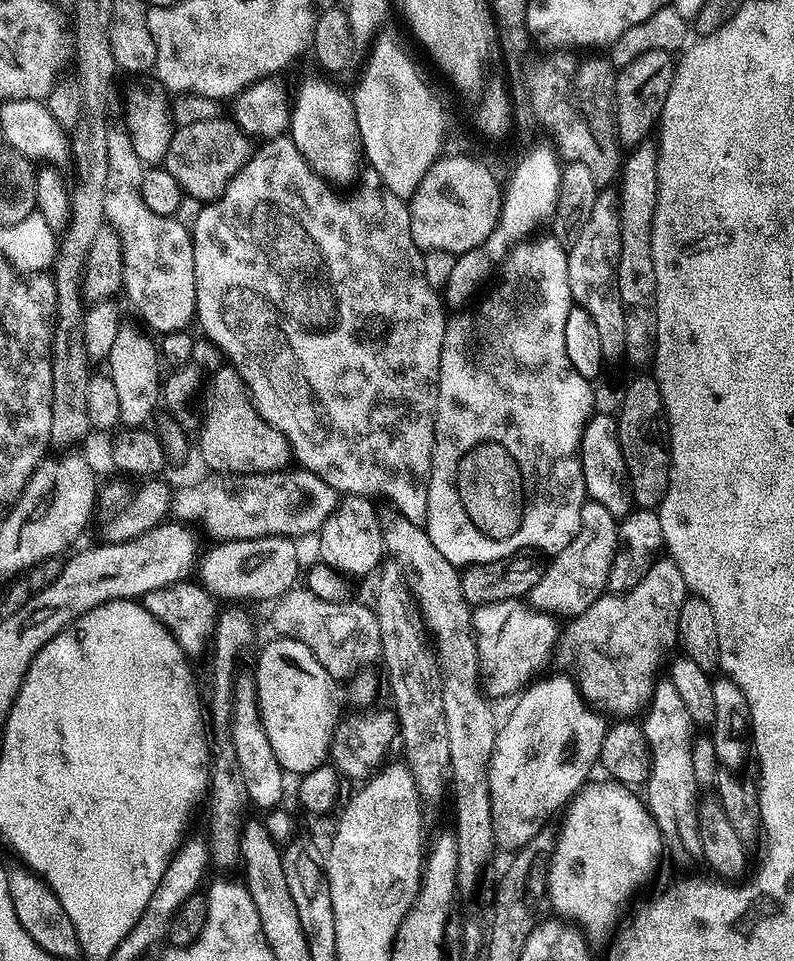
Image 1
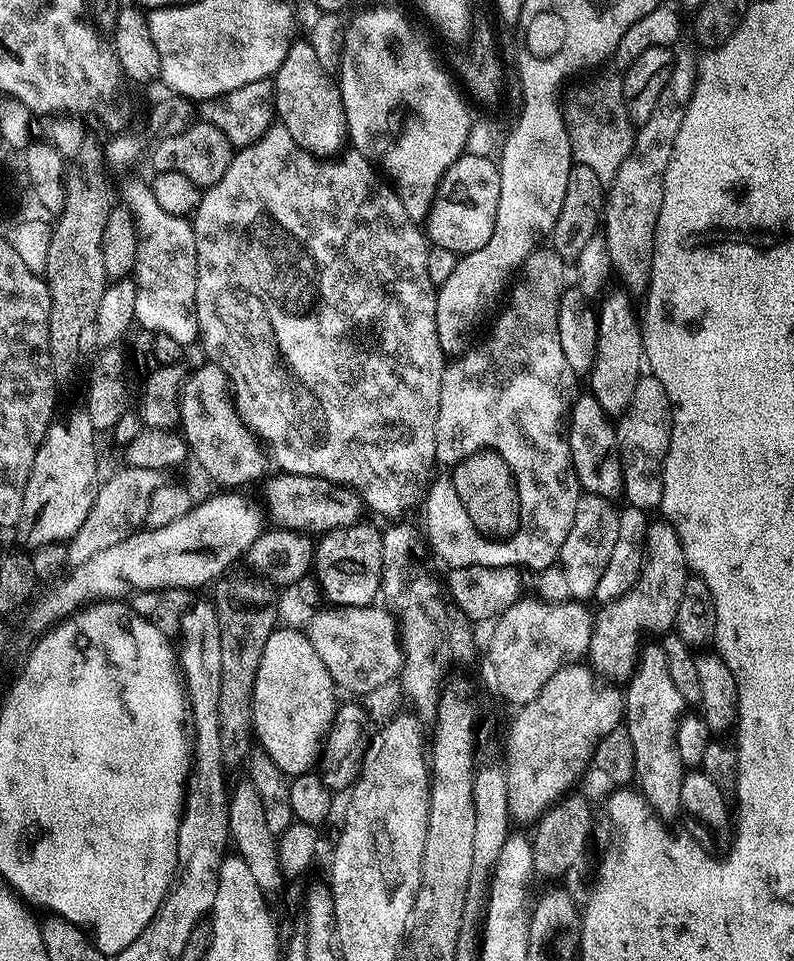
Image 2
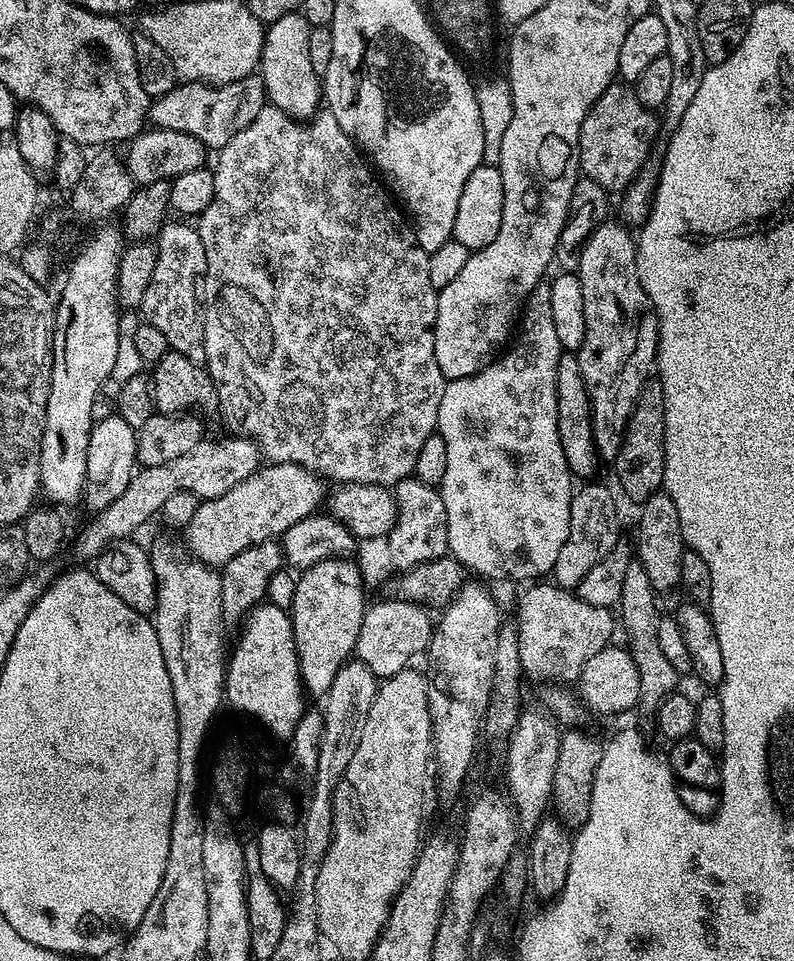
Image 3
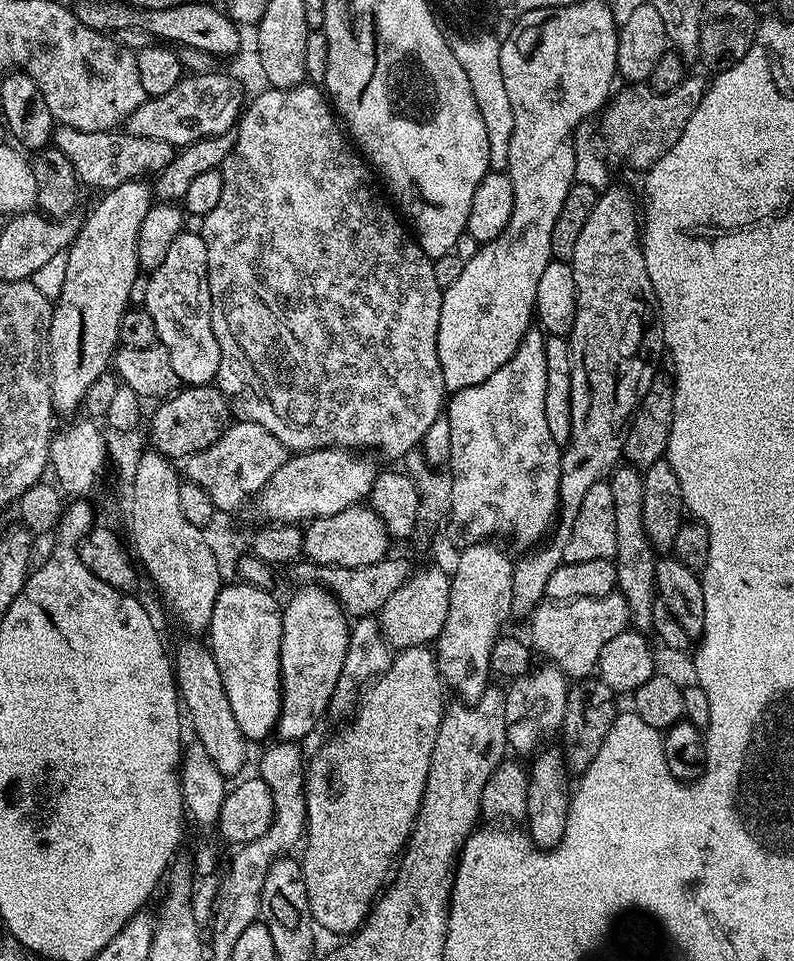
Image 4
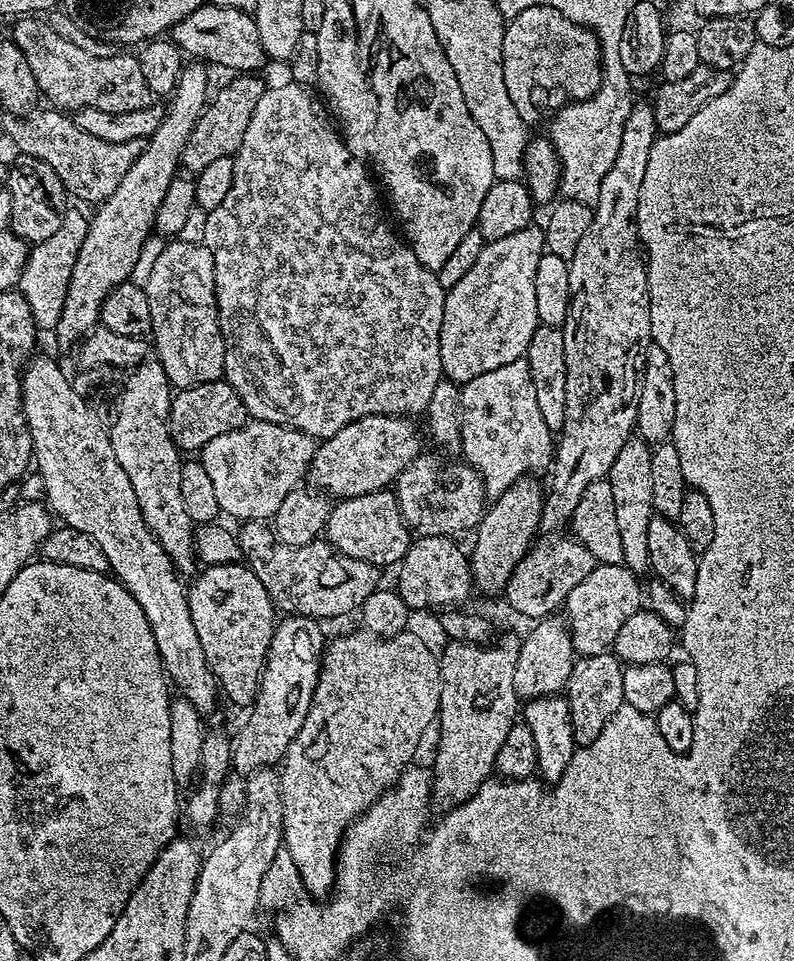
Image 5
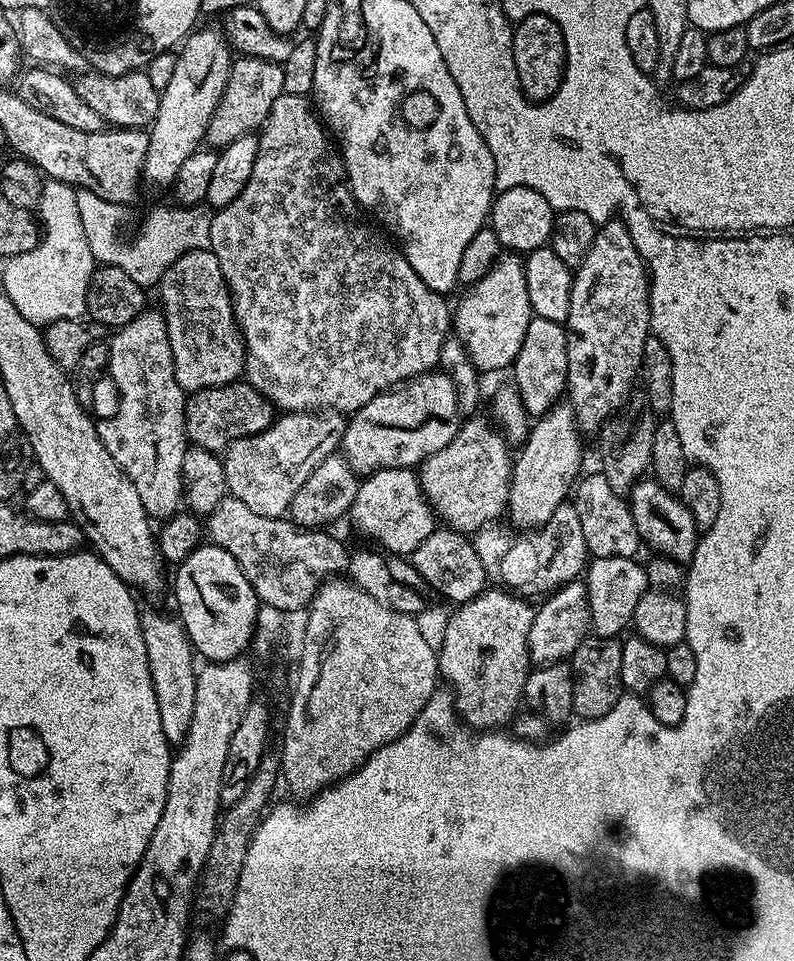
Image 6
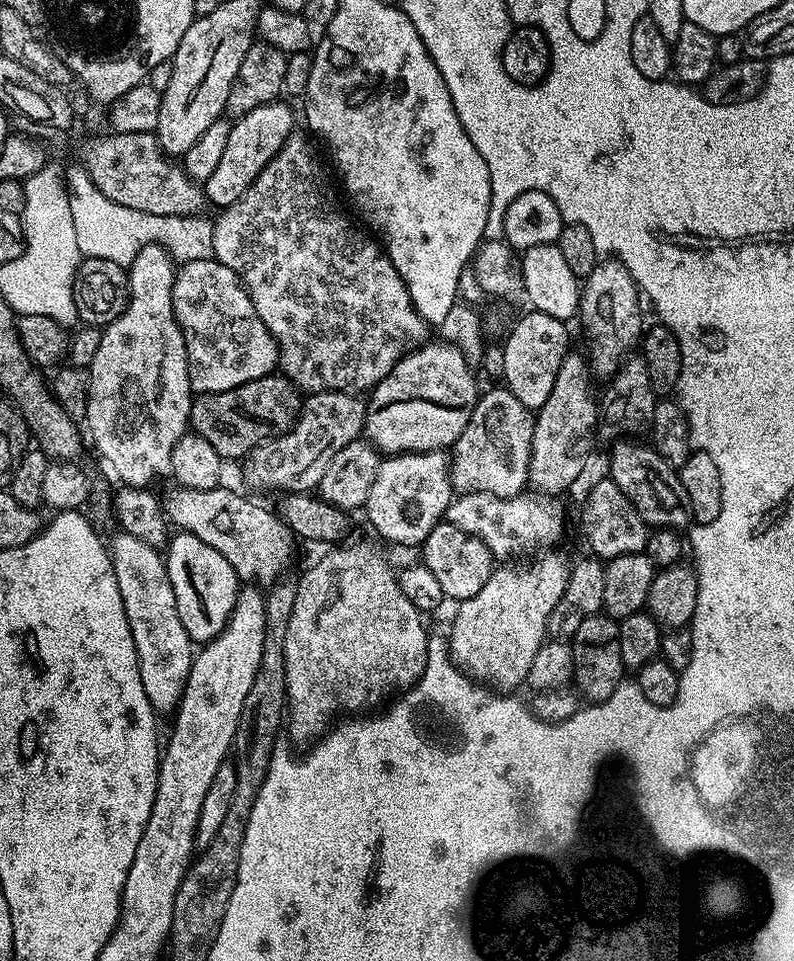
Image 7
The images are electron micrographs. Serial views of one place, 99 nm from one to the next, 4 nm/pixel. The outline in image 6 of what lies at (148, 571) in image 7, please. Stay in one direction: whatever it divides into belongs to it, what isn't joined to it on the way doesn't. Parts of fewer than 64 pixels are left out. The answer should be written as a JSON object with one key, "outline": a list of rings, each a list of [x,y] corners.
{"outline":[[[144,610],[140,613],[140,625],[142,642],[146,644],[146,658],[154,686],[154,698],[158,700],[158,718],[162,718],[162,734],[166,734],[169,745],[179,746],[186,738],[190,718],[194,712],[194,690],[198,671],[197,665],[192,665],[194,649],[179,619],[172,617],[171,620],[160,612]]]}

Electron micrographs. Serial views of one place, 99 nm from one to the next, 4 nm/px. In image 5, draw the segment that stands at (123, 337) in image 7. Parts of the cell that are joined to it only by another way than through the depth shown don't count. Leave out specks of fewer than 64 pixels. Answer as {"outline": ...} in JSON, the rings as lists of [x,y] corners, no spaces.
{"outline":[[[155,358],[145,360],[127,376],[124,393],[120,396],[120,410],[116,421],[110,424],[114,458],[118,458],[118,466],[126,470],[126,478],[130,478],[130,486],[134,486],[134,495],[138,497],[142,518],[146,526],[150,526],[154,538],[158,538],[162,550],[166,550],[181,573],[195,573],[198,568],[196,534],[182,502],[182,453],[168,429],[174,389],[168,383],[166,370],[162,370]]]}

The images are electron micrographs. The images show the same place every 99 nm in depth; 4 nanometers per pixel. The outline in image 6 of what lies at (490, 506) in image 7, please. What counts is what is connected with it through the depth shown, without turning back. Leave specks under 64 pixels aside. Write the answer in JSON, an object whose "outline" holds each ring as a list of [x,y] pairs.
{"outline":[[[565,502],[550,514],[550,522],[546,522],[535,530],[524,530],[513,540],[504,541],[501,525],[489,522],[479,528],[471,537],[478,558],[482,558],[485,573],[492,574],[500,568],[499,583],[507,591],[525,598],[532,596],[547,597],[564,584],[581,579],[590,553],[586,546],[586,537],[582,534],[582,522],[578,519],[575,503]]]}

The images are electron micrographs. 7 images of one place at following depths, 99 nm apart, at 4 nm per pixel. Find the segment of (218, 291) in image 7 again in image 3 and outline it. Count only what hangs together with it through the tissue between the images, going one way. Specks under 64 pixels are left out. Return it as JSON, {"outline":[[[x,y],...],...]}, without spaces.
{"outline":[[[165,223],[154,240],[154,274],[146,294],[142,298],[139,311],[144,312],[147,323],[158,326],[166,338],[169,349],[195,364],[204,364],[210,350],[204,345],[204,322],[202,319],[202,300],[198,295],[198,281],[204,275],[206,250],[202,238],[191,223]]]}

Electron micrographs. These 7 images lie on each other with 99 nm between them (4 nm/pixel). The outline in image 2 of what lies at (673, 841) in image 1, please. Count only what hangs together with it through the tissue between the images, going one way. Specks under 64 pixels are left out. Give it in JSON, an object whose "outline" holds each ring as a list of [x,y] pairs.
{"outline":[[[659,643],[648,644],[645,648],[643,645],[626,684],[622,724],[633,743],[634,780],[640,783],[638,788],[643,799],[664,818],[671,812],[681,811],[680,787],[685,769],[676,749],[676,721],[685,708],[686,702],[682,694],[678,694],[678,686],[674,686],[670,669],[666,667],[663,647]]]}

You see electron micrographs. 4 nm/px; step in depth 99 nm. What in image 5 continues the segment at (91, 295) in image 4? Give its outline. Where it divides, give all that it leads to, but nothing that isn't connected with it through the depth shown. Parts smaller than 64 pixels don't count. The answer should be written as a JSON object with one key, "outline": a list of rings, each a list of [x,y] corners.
{"outline":[[[200,62],[185,63],[176,83],[176,90],[172,93],[168,102],[170,104],[167,103],[164,121],[160,123],[158,130],[154,130],[154,134],[148,137],[142,154],[138,154],[138,158],[134,158],[134,166],[130,166],[130,170],[126,170],[122,182],[118,182],[118,186],[115,188],[114,194],[110,194],[104,200],[101,200],[98,207],[93,211],[97,212],[93,214],[92,221],[90,219],[87,221],[84,241],[78,252],[78,258],[74,262],[74,270],[70,276],[70,286],[66,290],[66,302],[62,306],[62,314],[58,318],[54,329],[54,335],[56,335],[58,343],[74,343],[73,345],[75,345],[77,342],[83,341],[84,337],[100,324],[100,307],[102,302],[106,302],[106,294],[110,294],[110,290],[114,286],[125,283],[131,277],[134,262],[138,262],[138,258],[144,249],[144,243],[153,235],[158,206],[162,206],[162,198],[166,194],[166,189],[170,187],[170,182],[175,180],[178,175],[182,150],[186,146],[186,138],[190,138],[190,130],[194,130],[198,118],[204,112],[205,104],[210,99],[207,70],[209,71]]]}

